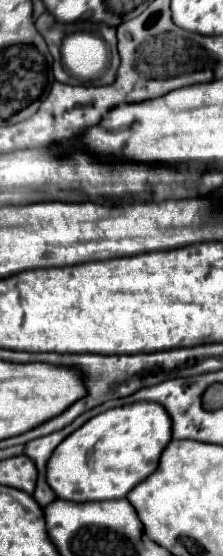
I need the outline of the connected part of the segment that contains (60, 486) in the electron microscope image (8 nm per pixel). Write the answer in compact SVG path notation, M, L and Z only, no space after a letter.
M137 402L111 408L75 430L47 462L47 484L57 500L93 502L115 500L143 482L159 462L161 452L171 442L171 418L155 402Z

